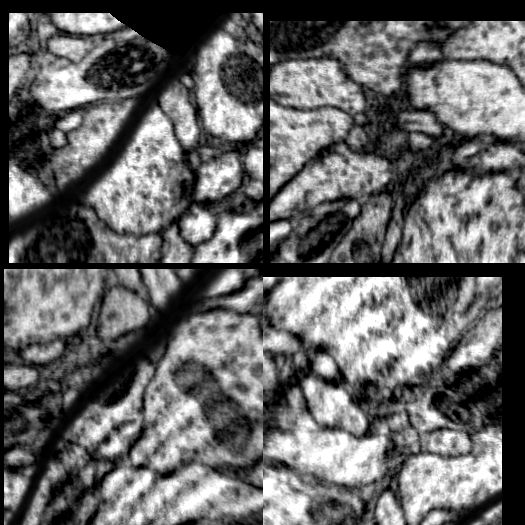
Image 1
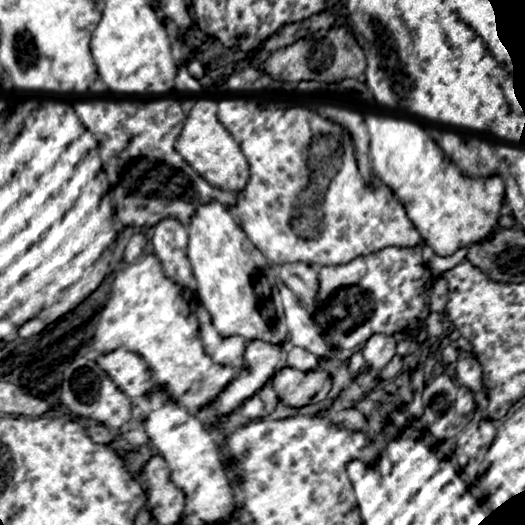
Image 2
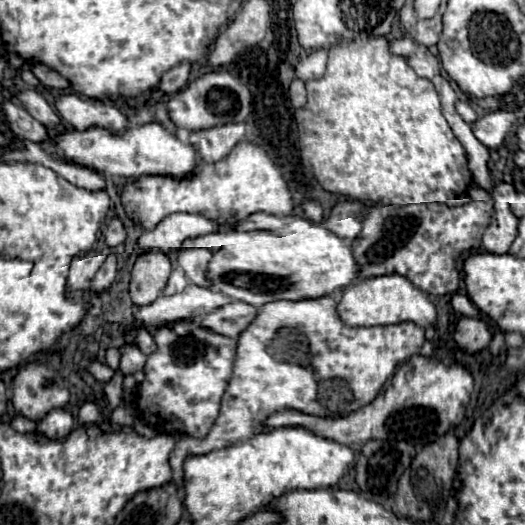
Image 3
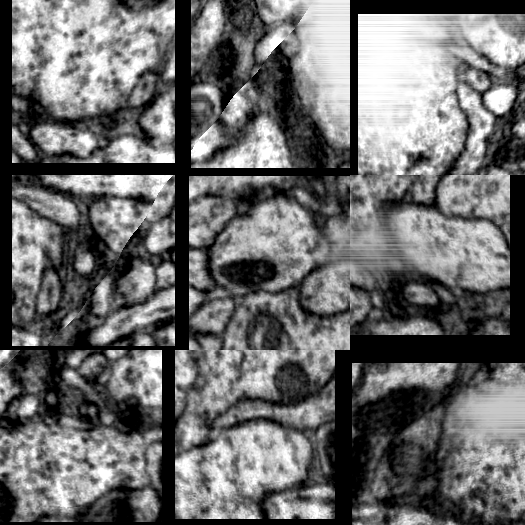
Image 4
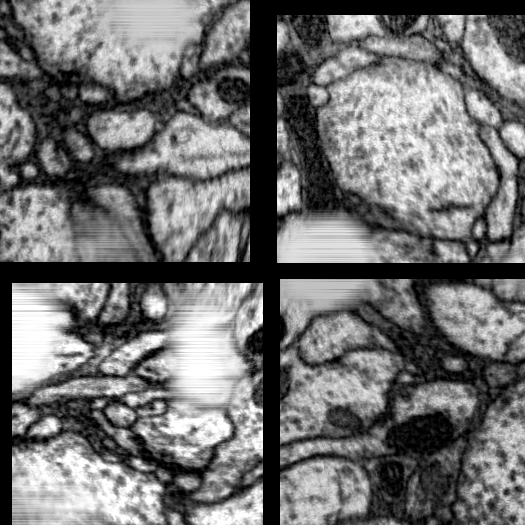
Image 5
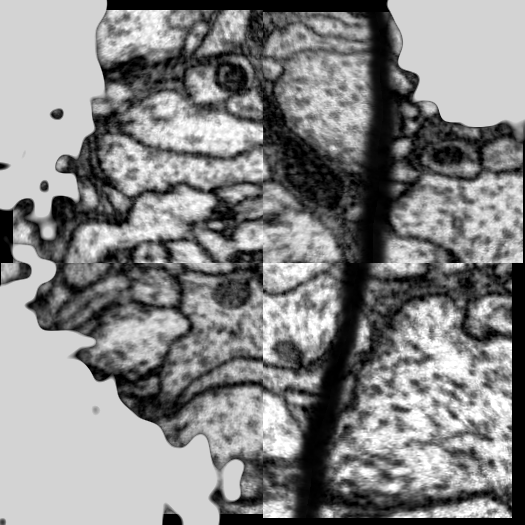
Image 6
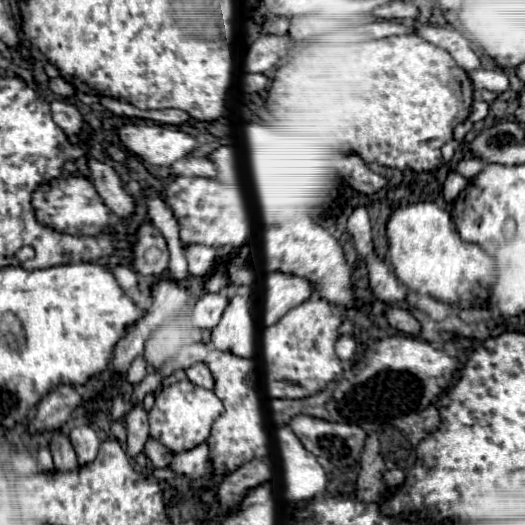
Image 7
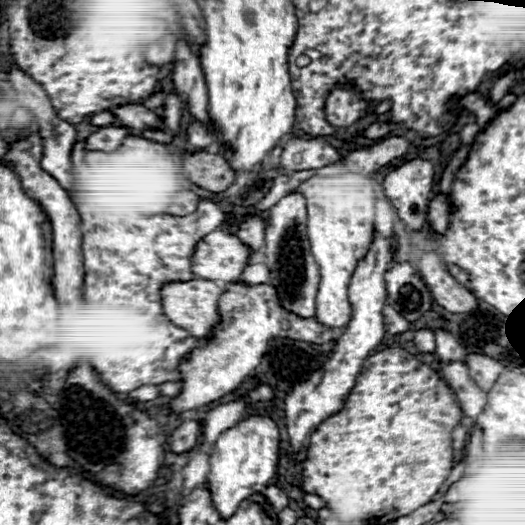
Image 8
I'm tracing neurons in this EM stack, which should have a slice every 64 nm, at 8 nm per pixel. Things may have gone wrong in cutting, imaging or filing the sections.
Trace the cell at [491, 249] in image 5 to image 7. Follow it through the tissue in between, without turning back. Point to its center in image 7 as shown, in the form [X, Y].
[454, 185]

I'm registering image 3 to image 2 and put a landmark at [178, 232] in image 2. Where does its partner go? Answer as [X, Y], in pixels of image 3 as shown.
[337, 232]

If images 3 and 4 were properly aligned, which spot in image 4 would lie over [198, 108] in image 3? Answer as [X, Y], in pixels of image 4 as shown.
[167, 116]

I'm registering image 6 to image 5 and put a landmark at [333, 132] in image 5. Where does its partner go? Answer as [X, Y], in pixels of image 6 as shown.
[303, 110]

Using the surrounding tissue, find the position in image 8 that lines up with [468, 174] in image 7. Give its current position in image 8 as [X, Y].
[285, 519]

